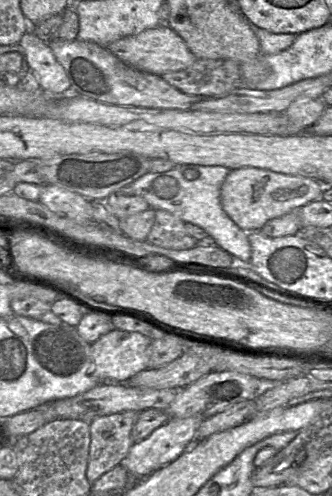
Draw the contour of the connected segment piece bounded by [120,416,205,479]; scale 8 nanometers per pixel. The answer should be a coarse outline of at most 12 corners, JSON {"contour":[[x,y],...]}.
{"contour":[[170,418],[122,465],[145,478],[175,461],[205,418]]}

